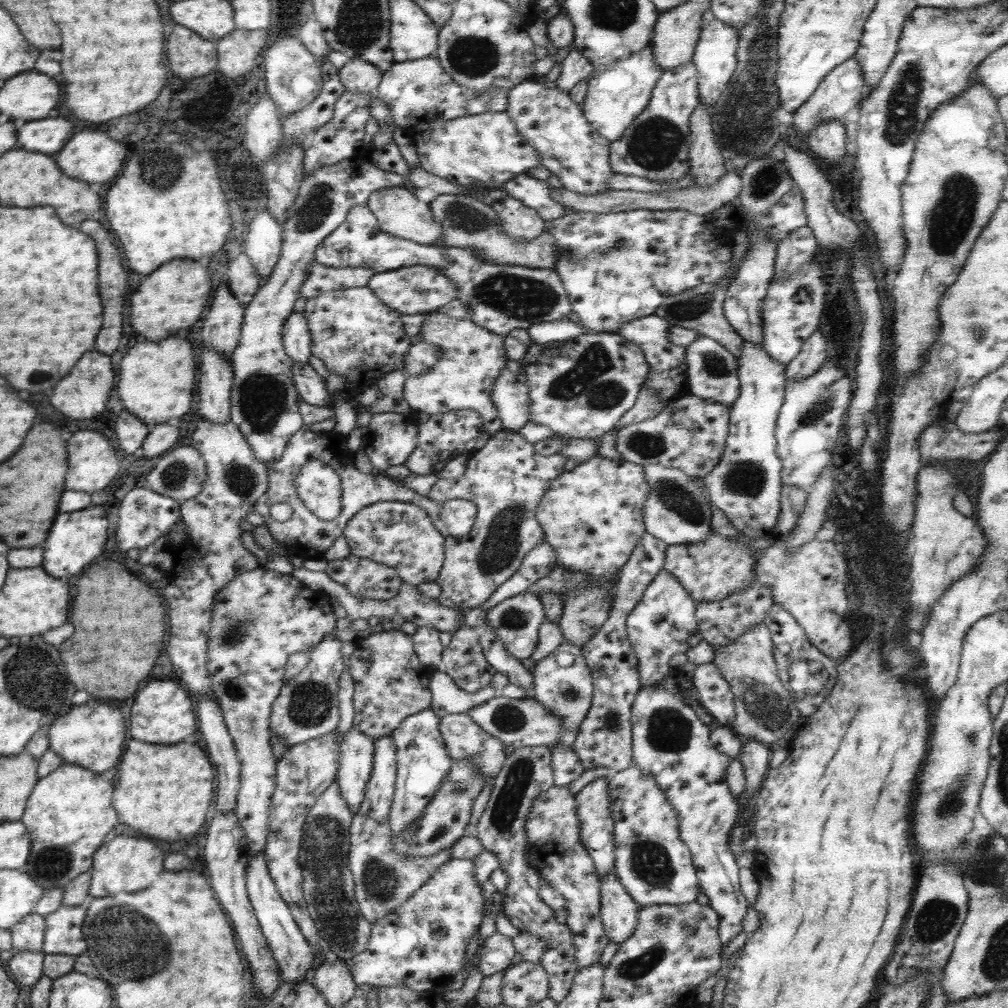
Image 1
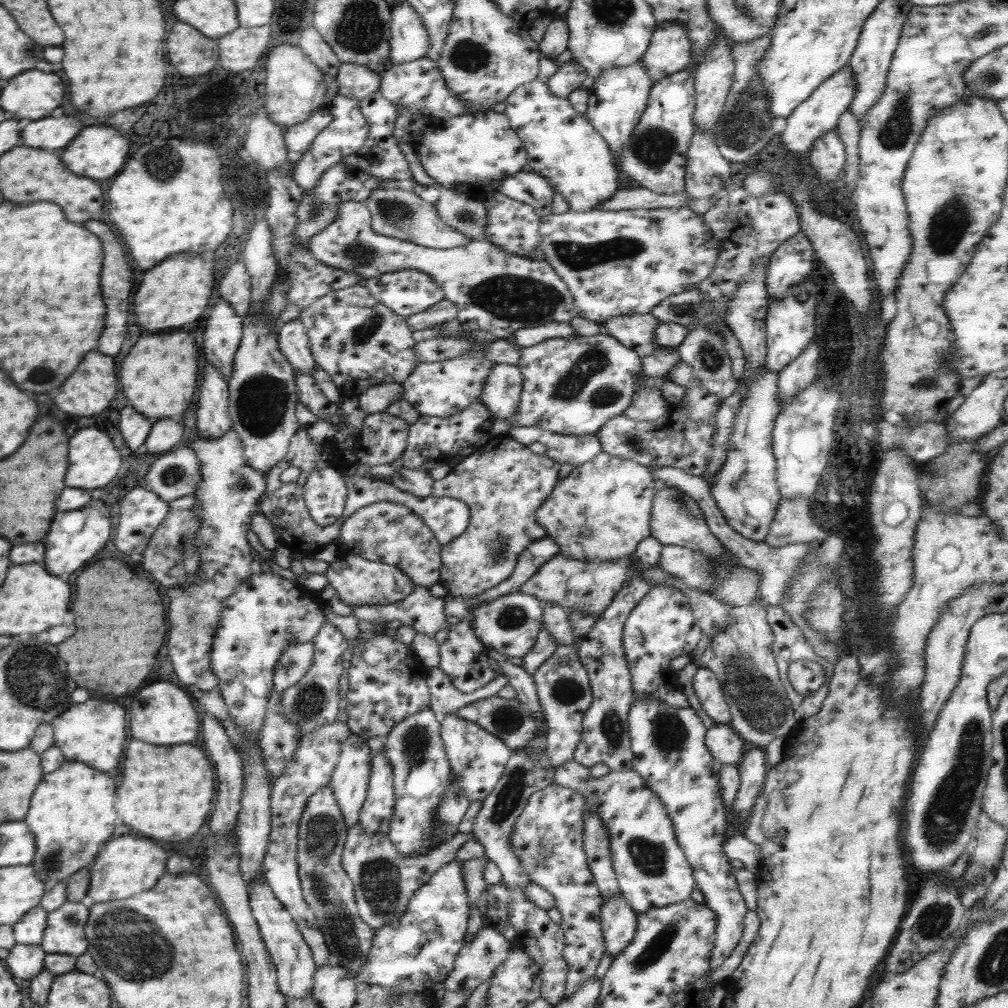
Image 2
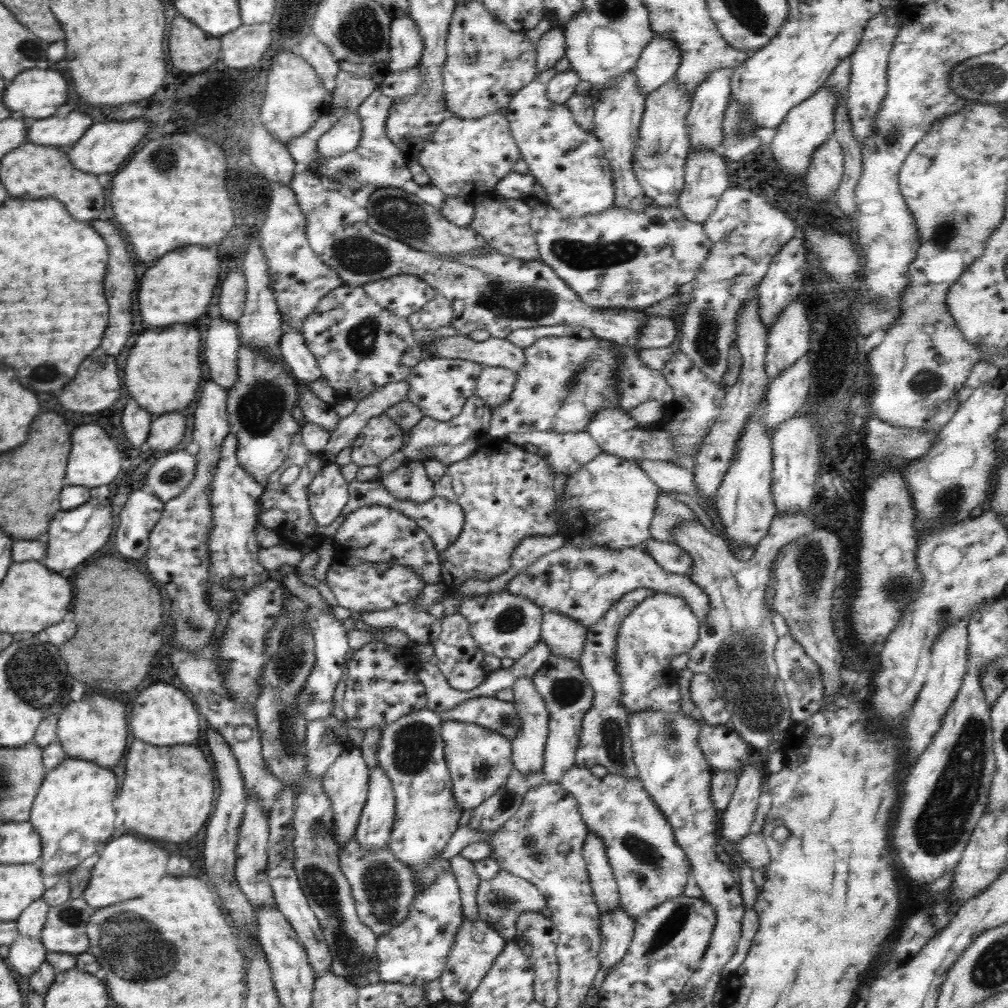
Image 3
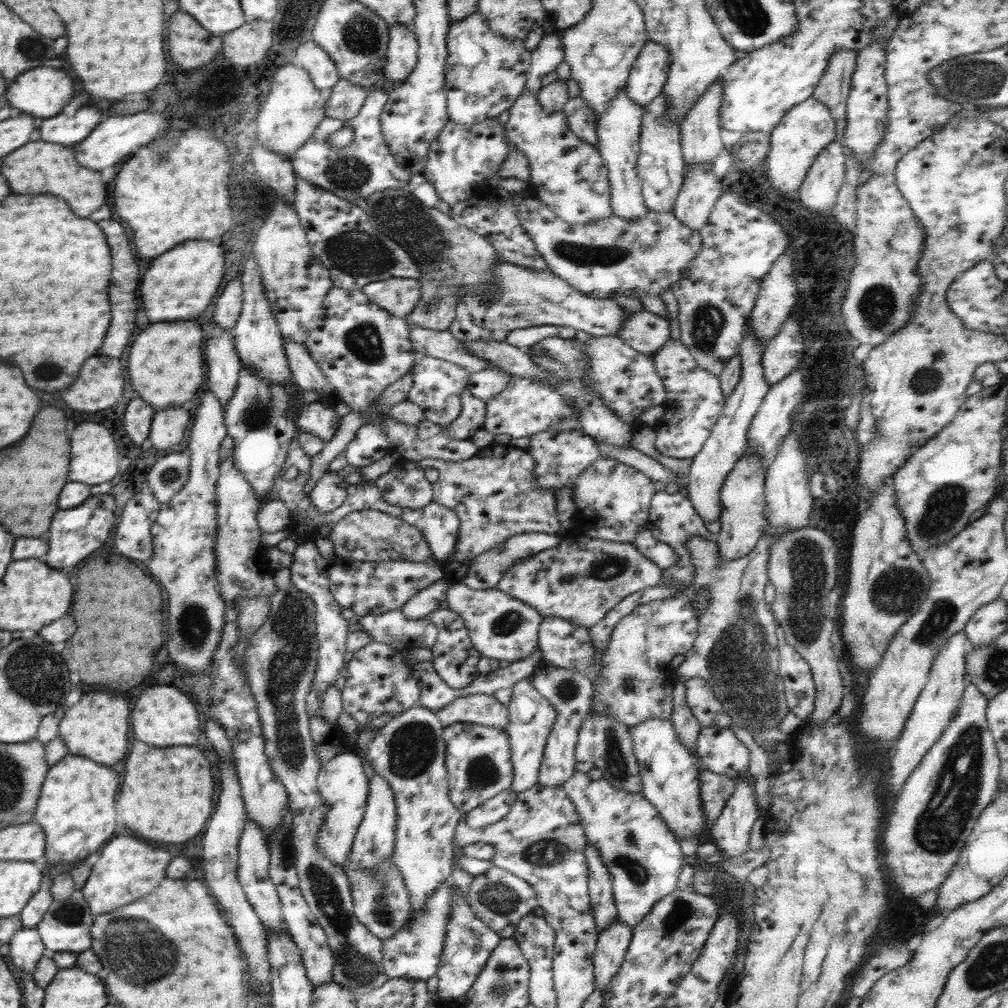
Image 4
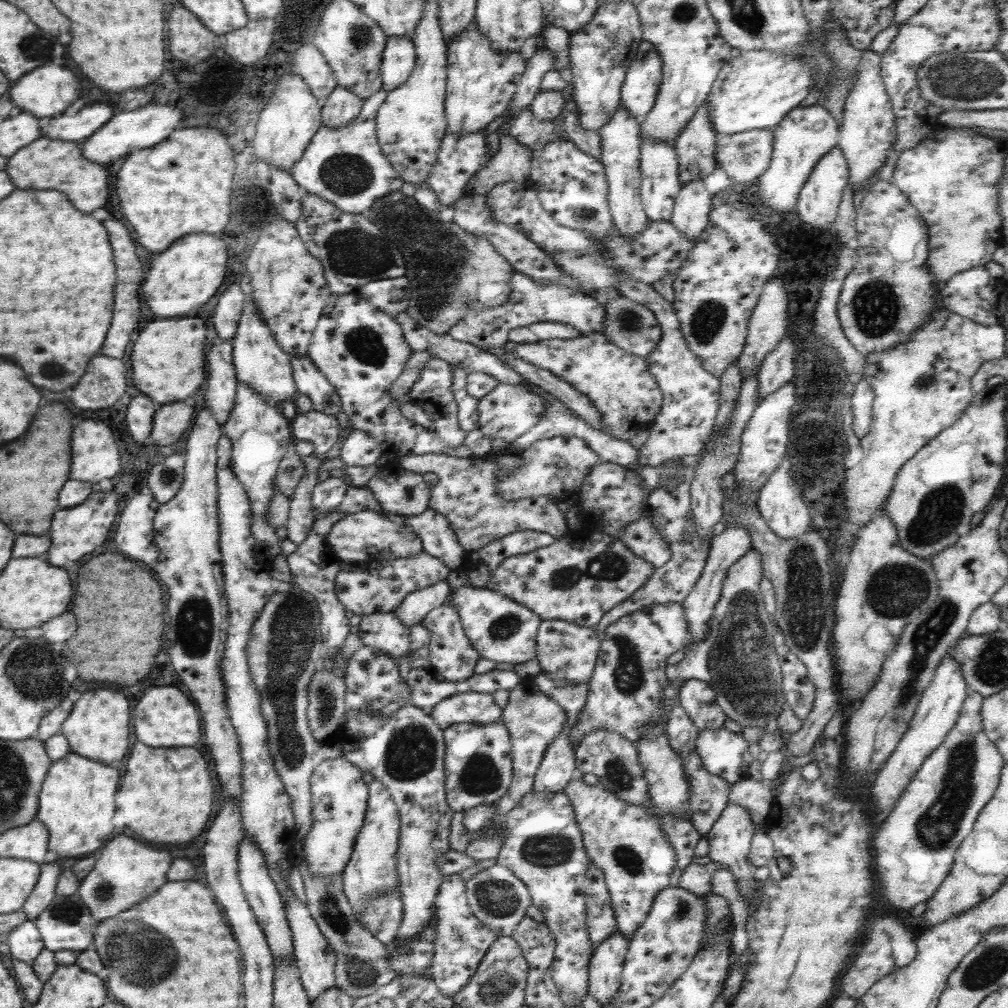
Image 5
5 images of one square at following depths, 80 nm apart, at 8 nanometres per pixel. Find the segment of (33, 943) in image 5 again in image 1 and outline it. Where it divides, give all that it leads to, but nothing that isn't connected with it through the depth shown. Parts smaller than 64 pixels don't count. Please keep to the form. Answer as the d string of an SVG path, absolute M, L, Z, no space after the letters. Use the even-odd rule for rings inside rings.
M13 950L14 956L10 961L5 963L8 973L14 980L18 980L21 984L32 986L43 976L43 951L21 951Z

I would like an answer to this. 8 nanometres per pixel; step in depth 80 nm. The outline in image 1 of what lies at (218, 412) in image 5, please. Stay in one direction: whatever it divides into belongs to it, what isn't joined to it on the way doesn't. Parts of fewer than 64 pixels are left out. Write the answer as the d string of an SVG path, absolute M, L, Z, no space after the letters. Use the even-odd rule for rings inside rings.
M227 282L214 294L202 328L203 346L231 358L241 337L245 307L232 294Z

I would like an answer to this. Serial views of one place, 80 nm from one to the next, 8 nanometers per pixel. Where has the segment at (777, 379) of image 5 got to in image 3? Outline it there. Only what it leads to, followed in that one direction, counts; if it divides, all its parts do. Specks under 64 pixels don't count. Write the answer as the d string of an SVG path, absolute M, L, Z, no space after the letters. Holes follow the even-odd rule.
M797 297L768 328L765 371L770 380L780 376L810 348L810 322L806 302Z

